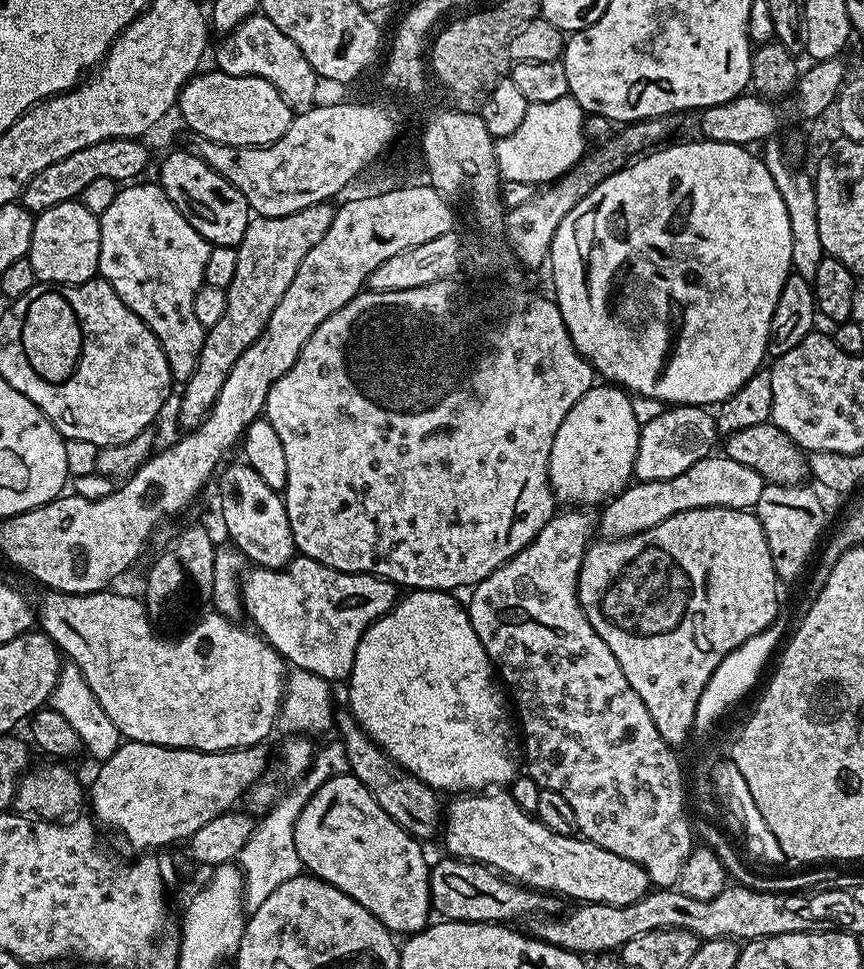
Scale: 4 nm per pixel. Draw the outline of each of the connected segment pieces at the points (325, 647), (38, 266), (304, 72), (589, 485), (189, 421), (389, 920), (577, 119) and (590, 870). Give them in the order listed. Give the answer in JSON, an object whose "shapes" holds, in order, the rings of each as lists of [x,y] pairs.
{"shapes":[[[[297,555],[283,568],[253,567],[242,580],[242,608],[252,615],[259,635],[263,636],[293,669],[301,668],[318,674],[329,682],[347,681],[352,675],[354,654],[362,634],[397,603],[397,585],[380,576],[362,572],[335,572],[310,558]]],[[[79,199],[67,200],[34,219],[34,234],[26,259],[34,266],[37,281],[45,284],[81,284],[93,279],[98,272],[100,253],[100,218]]],[[[263,14],[247,16],[233,32],[227,33],[221,40],[224,41],[216,52],[215,64],[219,71],[231,76],[266,78],[266,82],[270,82],[270,86],[274,86],[274,90],[278,90],[278,94],[282,94],[290,106],[308,106],[317,99],[316,71],[310,62],[306,62],[302,50],[298,50],[298,46],[294,46],[294,42],[290,42],[290,38],[286,38],[286,34],[282,34],[282,30],[270,22],[270,18]]],[[[594,386],[586,394],[582,394],[582,398],[578,398],[578,402],[574,402],[574,406],[570,410],[570,414],[566,414],[566,418],[562,418],[562,426],[558,426],[558,430],[554,434],[554,446],[548,455],[548,482],[552,485],[552,495],[557,501],[564,506],[600,506],[612,499],[612,497],[623,492],[628,487],[634,476],[634,462],[638,454],[638,438],[640,437],[640,423],[638,418],[634,418],[634,406],[632,405],[632,396],[625,389],[619,386],[604,386],[608,388],[600,388]]],[[[325,202],[294,214],[249,219],[246,234],[235,247],[238,267],[226,289],[226,311],[213,328],[205,331],[198,366],[194,366],[194,374],[182,384],[184,393],[180,396],[180,424],[184,430],[195,430],[208,417],[208,411],[218,398],[218,390],[222,390],[222,382],[226,382],[226,374],[234,370],[234,362],[238,362],[245,350],[254,346],[262,330],[266,330],[266,322],[270,322],[274,306],[282,302],[282,294],[286,294],[290,282],[294,282],[294,274],[298,274],[302,258],[306,258],[306,254],[318,246],[322,234],[330,230],[335,213],[336,208]]],[[[351,774],[330,778],[313,794],[310,802],[298,814],[298,822],[294,826],[294,847],[298,850],[301,865],[311,875],[319,880],[325,880],[338,890],[342,890],[354,902],[366,906],[374,918],[385,924],[393,934],[415,934],[423,932],[430,923],[430,913],[433,911],[430,898],[430,860],[424,857],[421,841],[411,836],[372,796],[362,782]]],[[[572,96],[558,98],[558,102],[529,104],[526,118],[508,136],[495,141],[496,166],[508,182],[522,182],[533,186],[548,186],[566,175],[585,155],[584,122],[586,113]]],[[[484,790],[479,794],[460,794],[453,800],[456,801],[449,808],[447,805],[446,819],[442,824],[444,844],[452,851],[449,853],[453,857],[486,864],[525,888],[535,888],[537,892],[545,894],[556,893],[561,897],[569,896],[576,900],[572,902],[630,906],[630,902],[638,902],[638,898],[642,898],[650,890],[650,881],[642,866],[630,862],[630,858],[610,854],[610,850],[602,850],[602,846],[579,835],[563,836],[546,830],[546,826],[542,826],[542,822],[537,820],[535,815],[520,809],[518,802],[514,802],[511,791]]]]}

